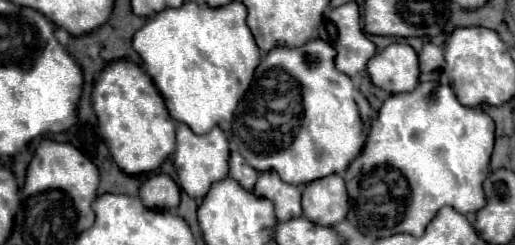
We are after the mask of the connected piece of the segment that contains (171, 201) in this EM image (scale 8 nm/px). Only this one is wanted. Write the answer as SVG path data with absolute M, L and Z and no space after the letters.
M154 174L142 184L140 198L146 208L170 210L180 204L180 188L168 174Z

